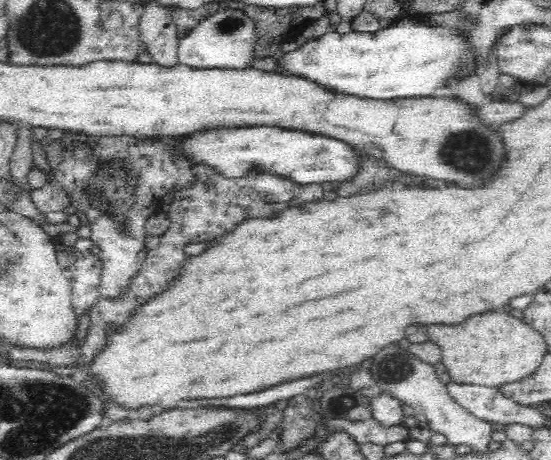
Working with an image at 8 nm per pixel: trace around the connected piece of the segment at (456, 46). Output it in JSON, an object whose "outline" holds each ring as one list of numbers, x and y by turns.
{"outline":[[405,20,399,24,389,24,374,33,350,31,339,34,335,30,311,40,296,50,277,57,277,66,287,70,289,76,307,78,307,81,319,84,331,92,343,92,352,97,371,100,391,100,393,98,419,98,429,96,433,90,446,85,452,71,459,62,467,62,471,53,467,53,467,43,457,28,425,25,425,20]]}

